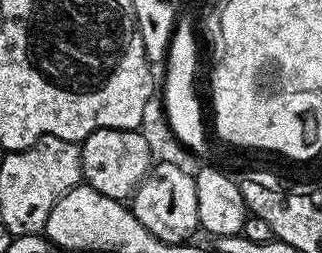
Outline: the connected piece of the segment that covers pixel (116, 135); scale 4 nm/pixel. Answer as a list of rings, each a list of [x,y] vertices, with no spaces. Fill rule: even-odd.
[[[98,129],[79,144],[83,182],[111,199],[131,200],[154,166],[152,147],[143,130]]]

